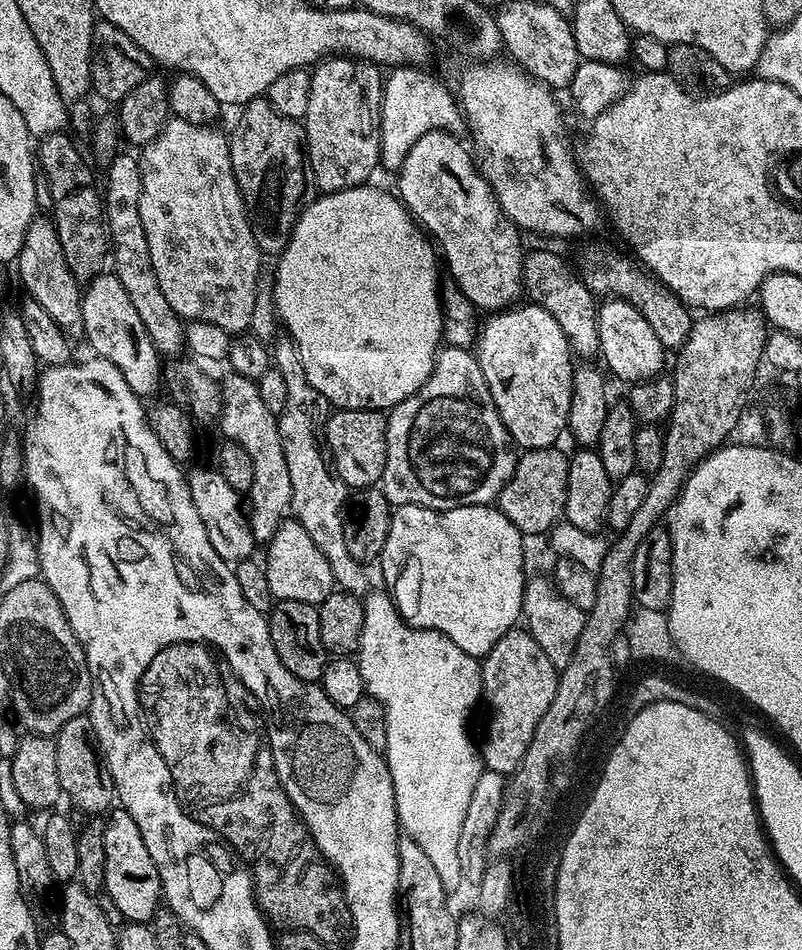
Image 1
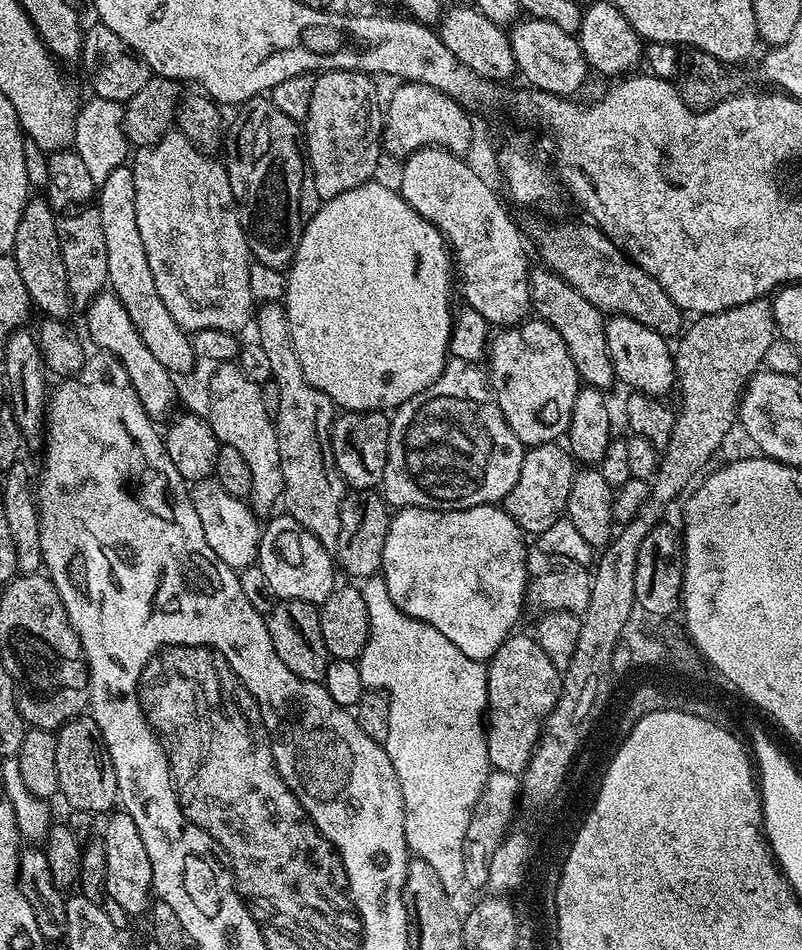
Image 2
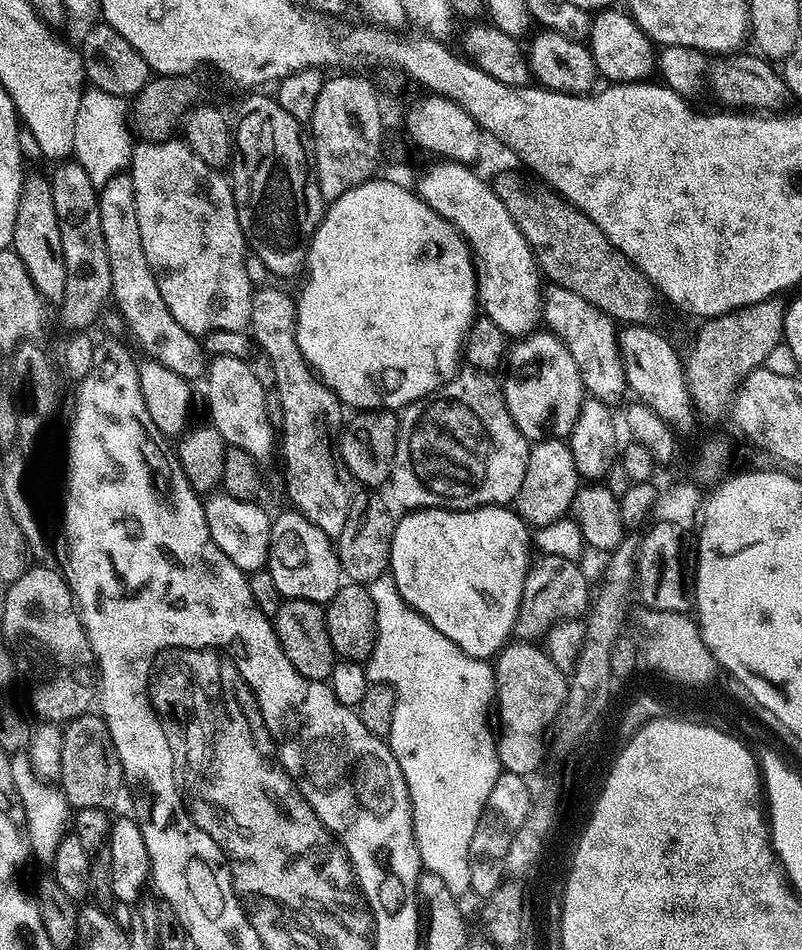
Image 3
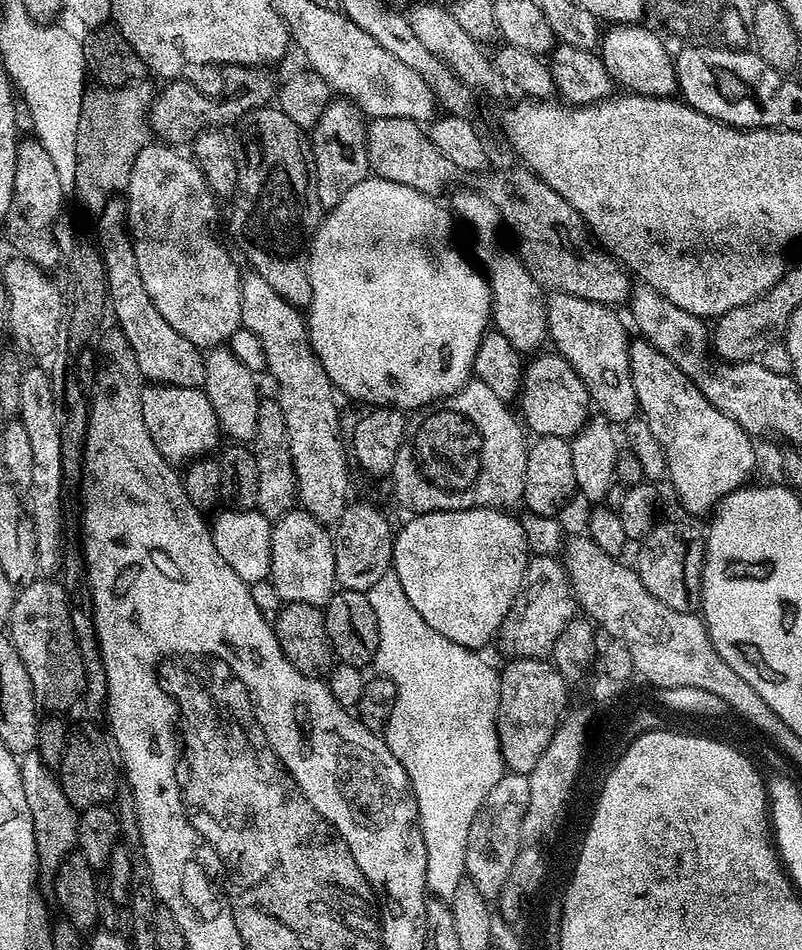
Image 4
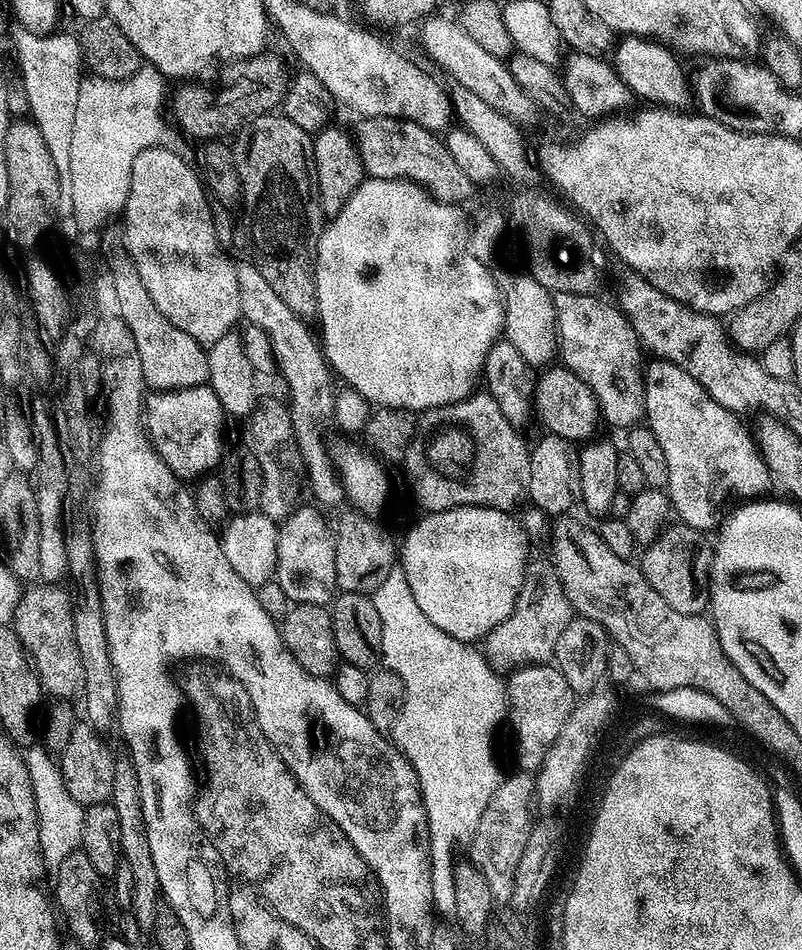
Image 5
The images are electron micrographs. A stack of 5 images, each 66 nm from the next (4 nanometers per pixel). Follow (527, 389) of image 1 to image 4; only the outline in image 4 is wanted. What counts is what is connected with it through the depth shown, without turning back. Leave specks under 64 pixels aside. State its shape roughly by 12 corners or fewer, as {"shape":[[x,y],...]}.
{"shape":[[559,354],[525,363],[519,415],[536,436],[577,436],[586,386]]}

